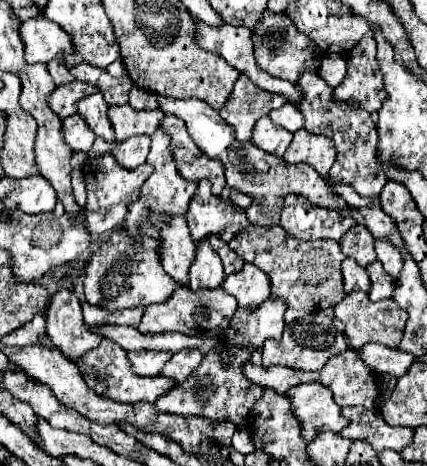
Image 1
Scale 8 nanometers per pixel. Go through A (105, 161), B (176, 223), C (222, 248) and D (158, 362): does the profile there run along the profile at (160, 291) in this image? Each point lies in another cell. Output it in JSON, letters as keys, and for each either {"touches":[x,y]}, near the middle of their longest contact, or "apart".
{"A":{"touches":[112,230]},"B":{"touches":[163,267]},"C":"apart","D":"apart"}

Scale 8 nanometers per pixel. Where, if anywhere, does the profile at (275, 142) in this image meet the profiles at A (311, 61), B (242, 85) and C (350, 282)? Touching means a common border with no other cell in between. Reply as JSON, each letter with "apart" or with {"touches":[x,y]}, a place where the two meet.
{"A":"apart","B":{"touches":[255,124]},"C":"apart"}

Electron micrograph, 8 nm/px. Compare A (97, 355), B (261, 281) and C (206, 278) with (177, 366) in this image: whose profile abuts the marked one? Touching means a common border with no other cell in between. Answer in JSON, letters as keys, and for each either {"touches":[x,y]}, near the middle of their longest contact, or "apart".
{"A":{"touches":[169,377]},"B":"apart","C":"apart"}

